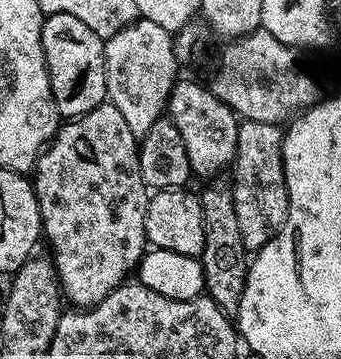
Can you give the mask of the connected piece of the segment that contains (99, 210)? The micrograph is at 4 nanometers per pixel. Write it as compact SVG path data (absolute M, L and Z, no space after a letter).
M109 103L97 105L92 111L88 111L83 117L75 117L67 120L65 124L58 130L54 140L43 149L41 155L38 156L38 164L32 170L32 184L34 186L34 194L38 200L40 207L40 215L42 216L42 232L45 240L50 240L49 252L52 254L54 262L54 270L58 273L58 283L61 292L64 294L65 300L70 301L74 307L89 307L100 303L109 293L116 291L127 280L126 277L137 270L142 256L145 255L148 248L146 239L146 228L144 227L144 219L146 218L146 202L148 200L148 190L144 179L140 175L140 159L138 158L139 138L132 135L132 130L128 128L128 123L120 116L120 111L116 111L116 107Z

